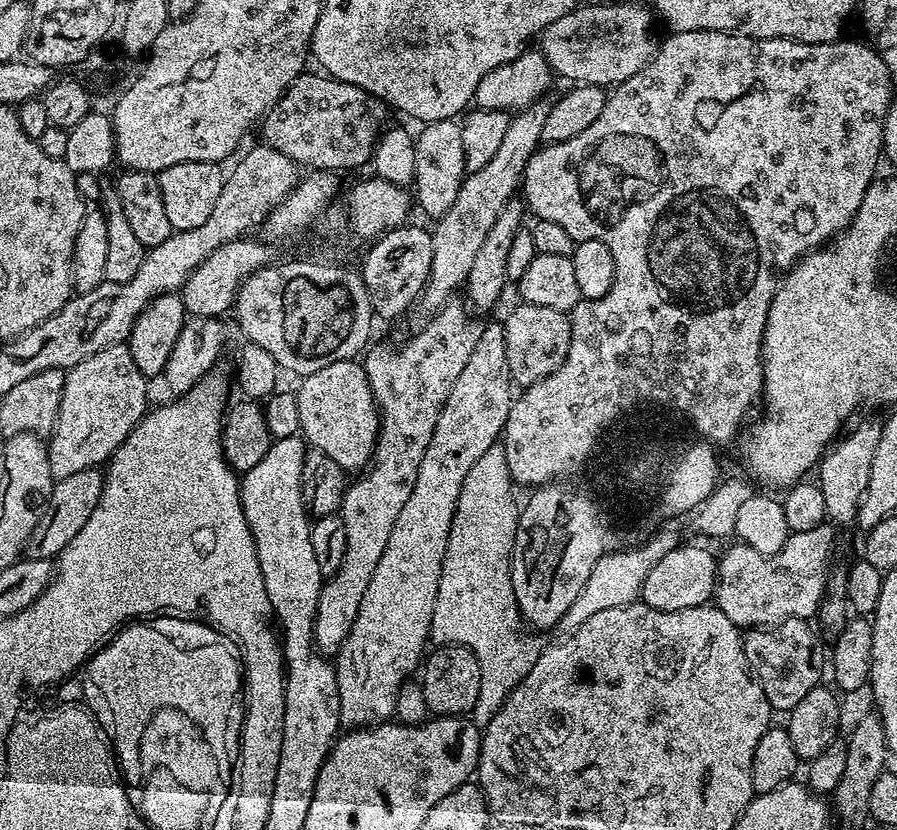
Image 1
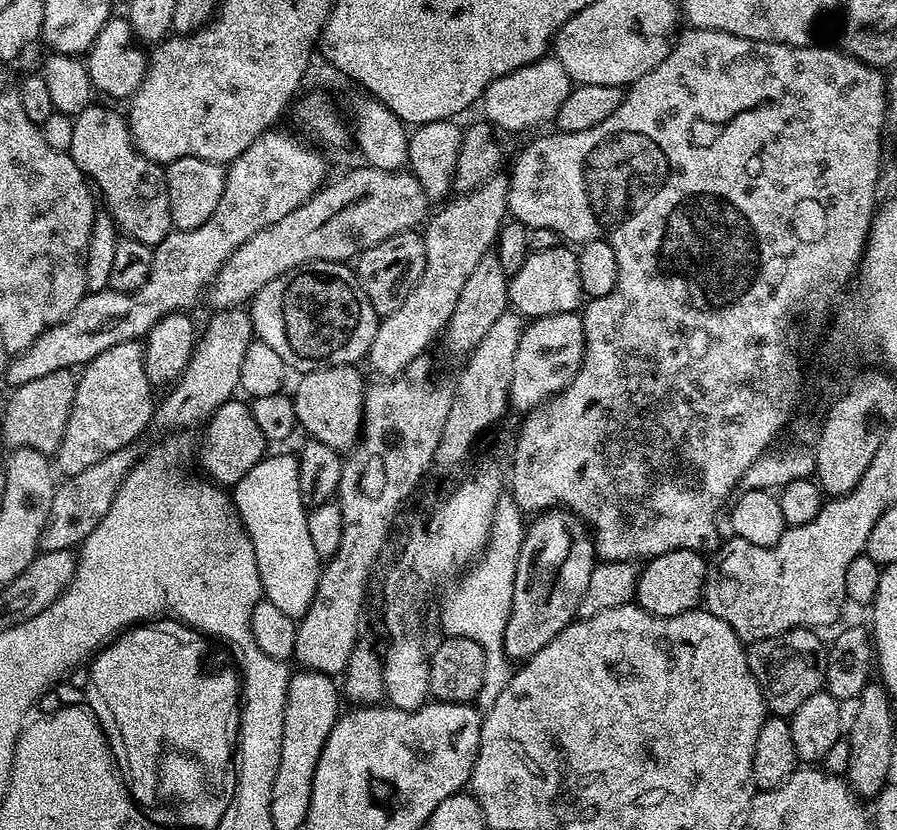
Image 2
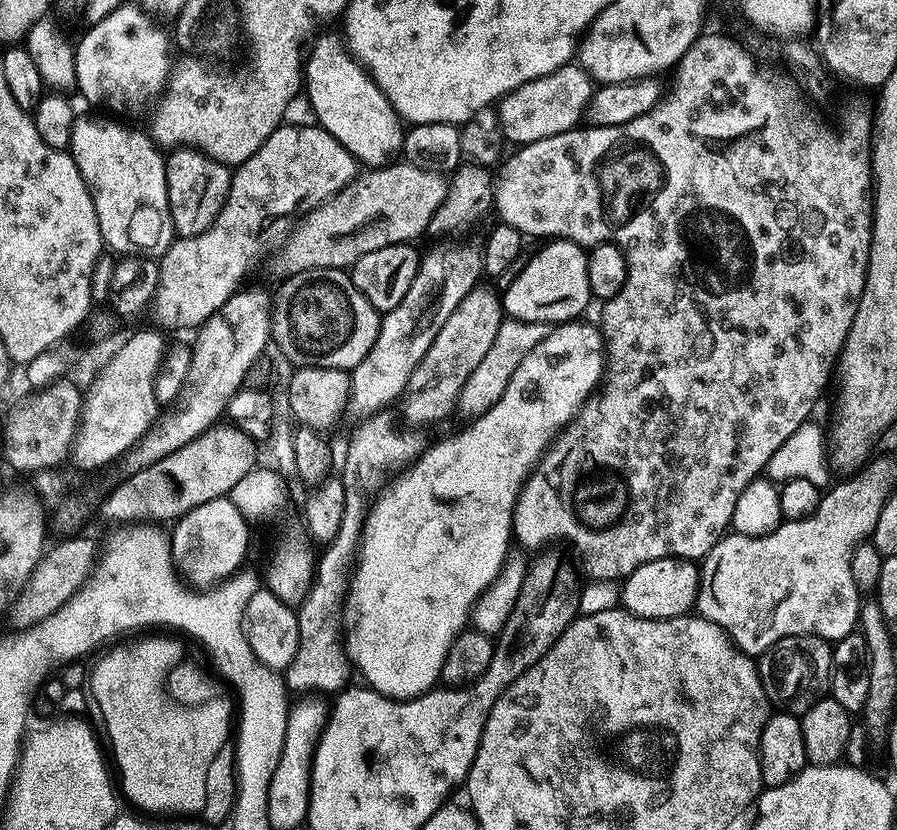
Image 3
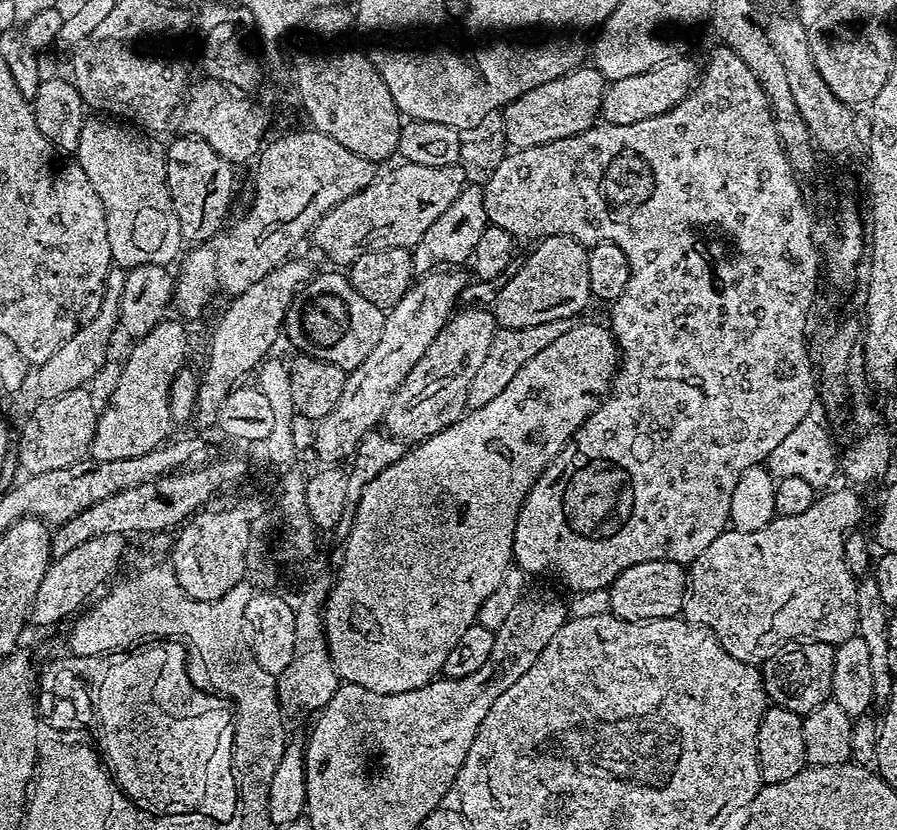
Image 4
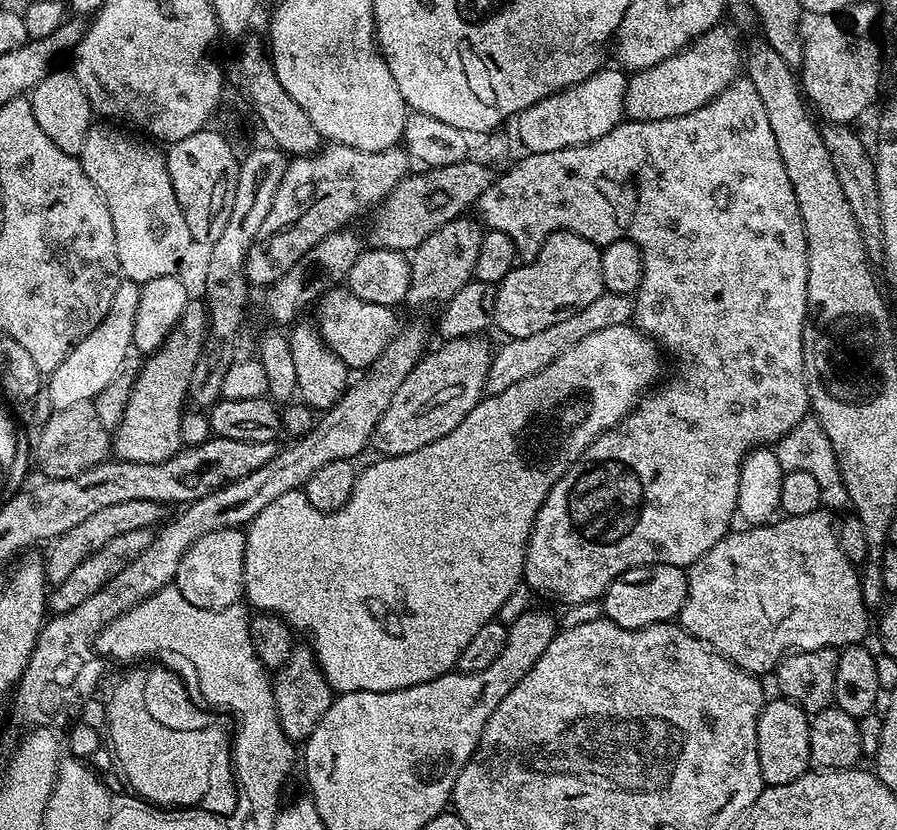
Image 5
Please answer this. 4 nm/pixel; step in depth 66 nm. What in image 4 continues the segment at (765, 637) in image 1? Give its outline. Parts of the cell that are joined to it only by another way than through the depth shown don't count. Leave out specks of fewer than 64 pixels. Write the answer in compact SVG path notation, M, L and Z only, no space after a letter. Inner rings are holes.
M793 640L781 644L762 665L764 689L769 701L801 718L818 710L818 706L825 704L832 695L835 653L833 645L821 640Z

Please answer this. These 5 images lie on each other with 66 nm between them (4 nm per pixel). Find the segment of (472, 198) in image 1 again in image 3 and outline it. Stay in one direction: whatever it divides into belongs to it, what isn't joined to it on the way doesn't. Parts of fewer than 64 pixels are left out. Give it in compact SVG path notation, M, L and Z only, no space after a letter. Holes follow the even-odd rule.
M436 246L421 257L418 274L410 284L410 290L406 290L406 298L402 298L402 302L398 302L394 310L383 313L380 333L374 346L370 346L366 358L362 358L362 362L358 362L358 366L351 369L352 393L348 396L347 407L349 413L353 412L356 418L367 418L387 409L392 406L388 404L395 400L397 403L403 397L408 391L408 383L418 362L422 362L426 350L430 350L434 338L438 338L438 330L442 330L446 318L454 314L454 306L458 306L458 302L462 302L462 298L466 298L466 294L470 294L470 290L477 287L478 278L482 276L481 266L479 249L472 246Z

